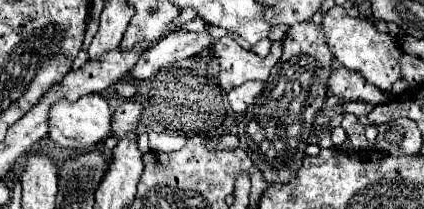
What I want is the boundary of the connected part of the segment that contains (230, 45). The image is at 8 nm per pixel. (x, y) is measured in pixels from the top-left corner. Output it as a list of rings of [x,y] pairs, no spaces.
[[[221,37],[213,43],[215,57],[219,59],[221,71],[219,71],[219,85],[225,91],[231,91],[233,87],[243,85],[245,81],[257,79],[265,81],[269,77],[269,71],[273,65],[281,59],[281,45],[273,43],[267,57],[259,57],[253,51],[247,51],[231,37]]]

